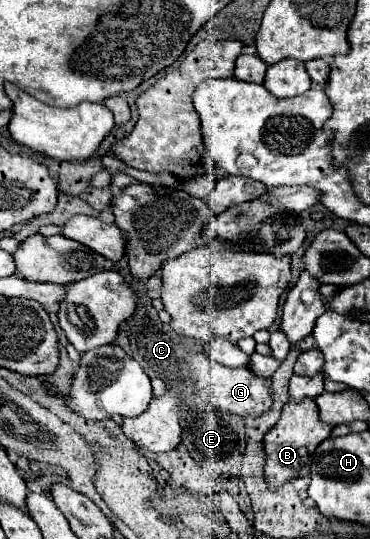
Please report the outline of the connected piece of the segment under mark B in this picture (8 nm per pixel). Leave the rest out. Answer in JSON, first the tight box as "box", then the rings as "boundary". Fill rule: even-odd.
{"box":[264,400,334,490],"boundary":[[[302,400],[302,402],[288,402],[282,410],[282,416],[278,424],[266,434],[264,438],[264,450],[266,450],[266,460],[264,460],[264,476],[268,482],[270,490],[278,490],[282,484],[302,478],[310,474],[310,464],[312,464],[312,454],[324,438],[330,436],[330,430],[334,426],[320,422],[318,418],[318,408],[314,400]]]}

